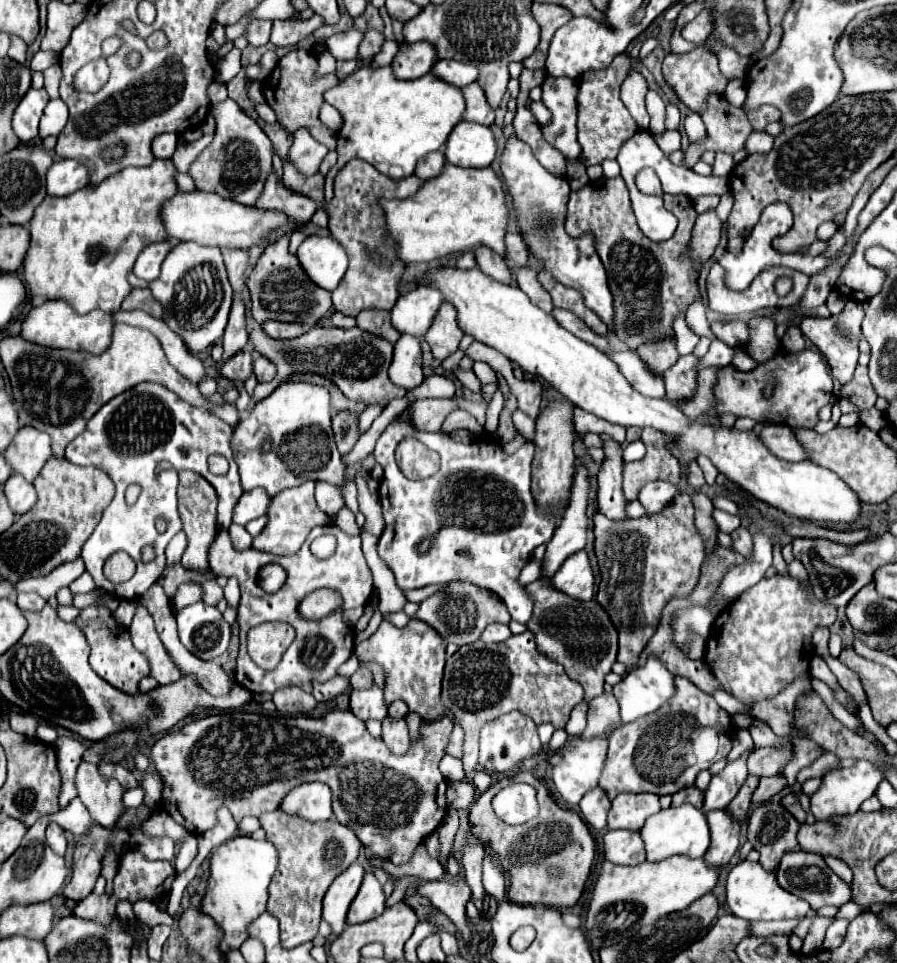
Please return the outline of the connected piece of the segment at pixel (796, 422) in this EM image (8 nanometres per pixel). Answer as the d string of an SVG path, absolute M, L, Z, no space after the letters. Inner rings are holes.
M804 350L800 354L782 352L768 364L760 364L750 372L740 372L734 366L724 366L716 374L714 384L716 406L708 410L708 418L720 418L722 414L734 414L736 418L752 418L756 422L776 422L788 424L792 430L814 428L818 424L818 412L832 398L832 376L828 372L826 360L820 354ZM770 372L776 372L776 392L772 398L762 396L764 384L770 380Z

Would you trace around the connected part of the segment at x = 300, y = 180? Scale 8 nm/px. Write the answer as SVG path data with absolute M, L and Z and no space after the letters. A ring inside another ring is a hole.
M286 160L282 182L290 192L308 196L316 204L324 202L324 176L320 172L314 176L300 176L300 172L296 172L296 168L292 168L292 164L288 164L288 160Z

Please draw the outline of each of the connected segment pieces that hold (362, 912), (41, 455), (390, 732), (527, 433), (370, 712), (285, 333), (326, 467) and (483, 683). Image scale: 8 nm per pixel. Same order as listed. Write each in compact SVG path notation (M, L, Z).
M366 872L360 892L356 894L356 898L350 904L346 924L360 924L360 922L380 916L384 912L384 902L386 902L386 896L384 896L380 882L376 880L374 874Z
M32 426L20 428L4 452L4 458L8 460L12 472L22 474L28 482L34 482L50 456L50 436Z
M386 718L384 724L382 724L382 736L384 736L384 742L388 744L388 748L390 748L392 754L402 756L402 754L408 752L410 738L408 738L408 726L406 726L404 720L390 722Z
M514 410L512 412L512 422L514 422L516 430L524 434L526 440L532 440L534 438L534 420L528 418L528 414L524 414L522 410Z
M378 686L368 690L352 690L350 692L350 712L366 722L366 720L384 720L388 708L384 708L384 696Z
M268 320L264 322L264 330L272 336L272 338L296 338L302 334L302 326L296 322L274 322Z
M284 382L270 396L258 400L254 408L248 410L246 418L234 426L230 440L242 490L264 488L268 496L276 496L306 480L328 480L332 484L344 484L346 508L358 514L358 490L354 482L344 482L346 468L340 462L340 452L332 440L330 418L330 394L324 386Z
M530 630L510 636L500 644L484 644L482 640L460 646L458 652L446 660L442 680L442 704L456 716L464 728L464 772L472 778L478 766L478 736L484 722L490 722L506 712L520 710L528 714L536 726L550 722L554 728L564 728L570 712L582 702L582 686L572 682L564 668L552 664L536 650L536 642Z

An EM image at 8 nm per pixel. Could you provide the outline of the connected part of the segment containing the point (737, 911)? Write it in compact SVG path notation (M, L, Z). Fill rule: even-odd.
M742 860L728 872L726 894L728 894L730 912L744 920L790 920L790 918L802 918L812 910L806 900L782 890L772 872L766 872L758 862L750 860Z

